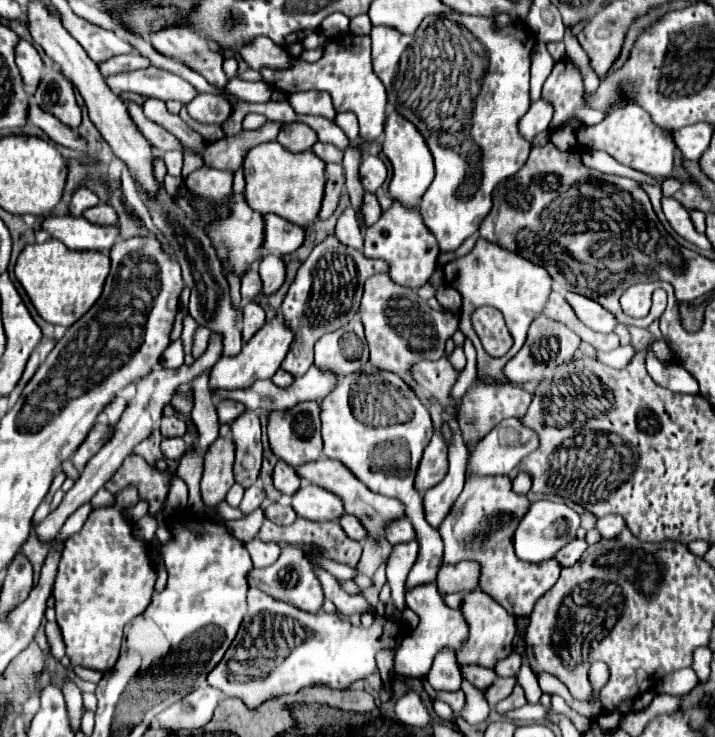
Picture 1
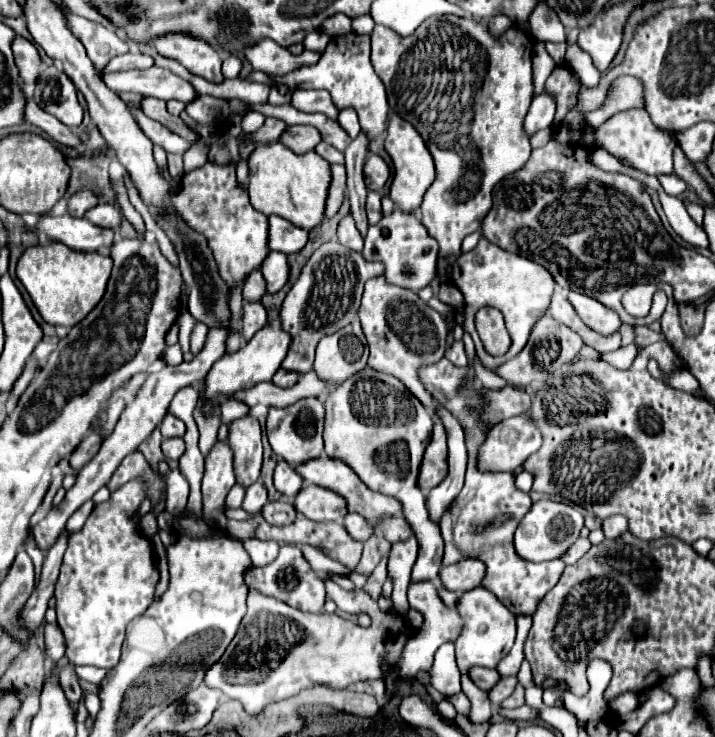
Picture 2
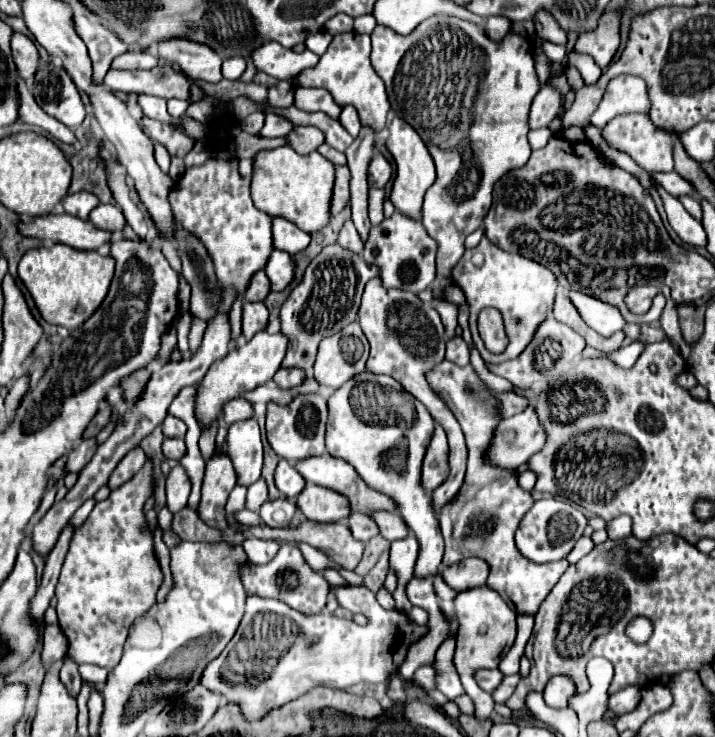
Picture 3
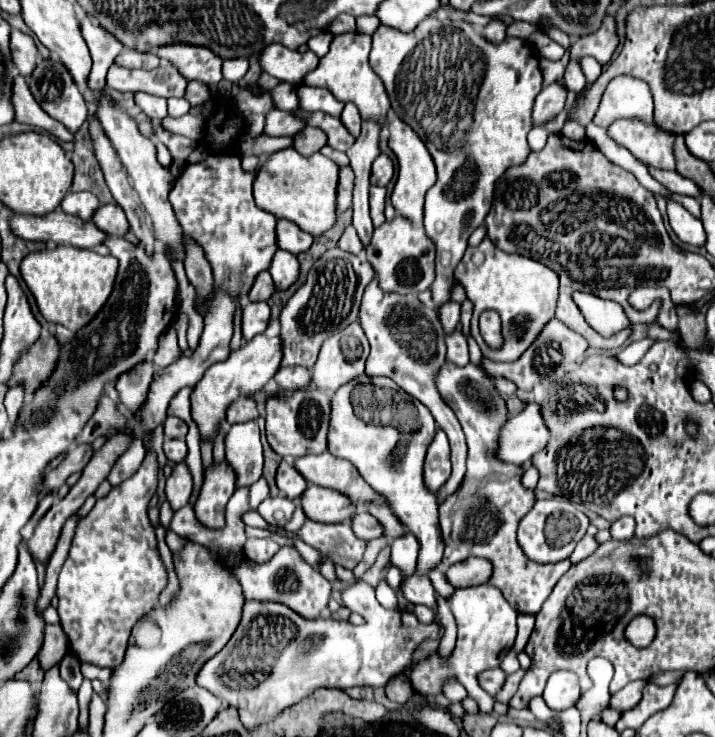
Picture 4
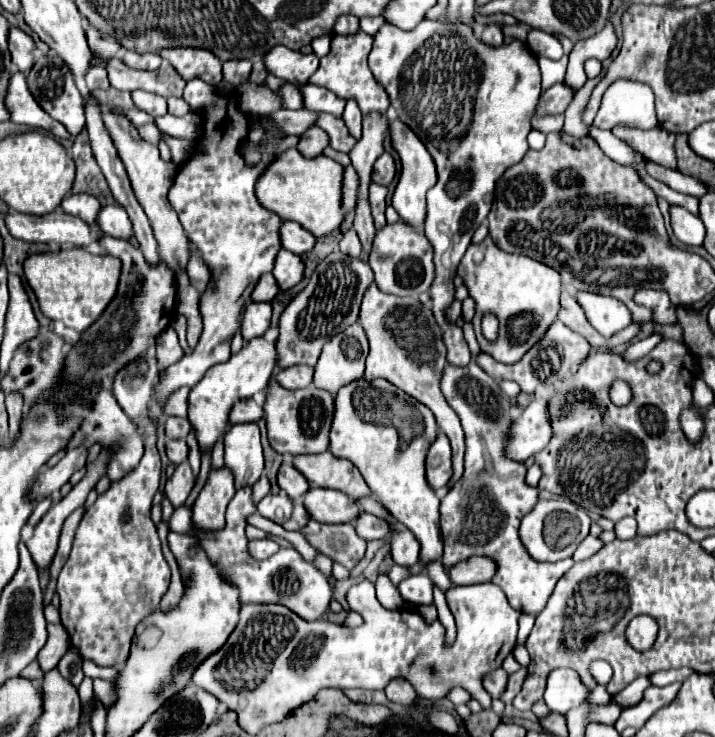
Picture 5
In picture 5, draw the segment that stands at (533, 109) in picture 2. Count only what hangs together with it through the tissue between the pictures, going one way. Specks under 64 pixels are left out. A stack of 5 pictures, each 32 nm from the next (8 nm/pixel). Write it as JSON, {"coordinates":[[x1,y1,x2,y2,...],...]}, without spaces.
{"coordinates":[[558,82,550,86,538,102,538,114,562,114,574,100,576,90,570,88,566,82]]}

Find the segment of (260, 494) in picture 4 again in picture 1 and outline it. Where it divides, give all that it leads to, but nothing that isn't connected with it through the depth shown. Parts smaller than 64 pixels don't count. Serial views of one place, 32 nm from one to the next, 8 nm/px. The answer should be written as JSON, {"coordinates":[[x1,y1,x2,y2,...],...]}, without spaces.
{"coordinates":[[250,486,248,490,246,490,246,494,244,494,244,500,242,500,242,504,240,504,240,510,244,512,244,514,250,514,250,512,254,512,256,508,260,508,262,504,264,504,264,500,266,500,266,492,260,488,260,486]]}

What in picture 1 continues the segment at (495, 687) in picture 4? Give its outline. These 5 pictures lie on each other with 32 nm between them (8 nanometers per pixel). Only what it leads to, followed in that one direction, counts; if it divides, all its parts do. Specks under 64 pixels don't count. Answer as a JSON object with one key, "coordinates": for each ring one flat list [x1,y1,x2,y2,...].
{"coordinates":[[468,666,468,668,462,668,462,676,472,680,472,684,476,684,476,688,480,690,486,690,494,684,494,680,498,678,494,670,490,668,482,668,482,666]]}

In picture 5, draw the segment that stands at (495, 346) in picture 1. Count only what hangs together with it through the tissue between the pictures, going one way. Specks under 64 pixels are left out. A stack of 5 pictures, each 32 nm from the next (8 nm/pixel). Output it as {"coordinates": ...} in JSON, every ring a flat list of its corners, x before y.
{"coordinates":[[492,314,484,316,484,320,482,320,482,332,484,332,484,336,488,340,496,340,496,332,498,332,498,320,496,320,496,316,492,316]]}

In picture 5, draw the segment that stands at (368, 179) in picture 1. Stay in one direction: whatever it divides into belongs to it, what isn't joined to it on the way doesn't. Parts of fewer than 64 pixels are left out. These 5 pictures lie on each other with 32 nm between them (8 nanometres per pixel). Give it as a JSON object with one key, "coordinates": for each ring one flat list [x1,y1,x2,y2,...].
{"coordinates":[[384,152,384,154,376,160,376,164,374,164,372,180,376,180,378,184,388,186,388,184,394,180,394,176,396,176,396,162,394,162,394,158,392,158,388,152]]}

